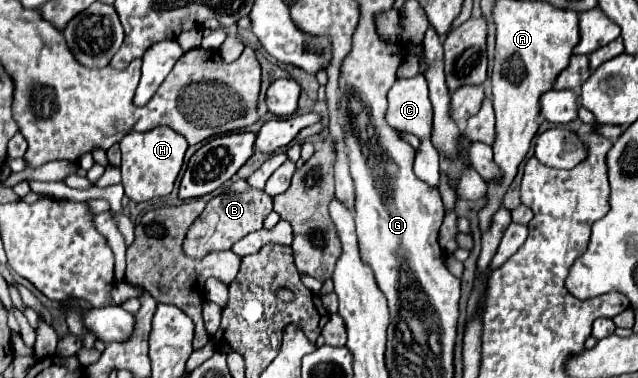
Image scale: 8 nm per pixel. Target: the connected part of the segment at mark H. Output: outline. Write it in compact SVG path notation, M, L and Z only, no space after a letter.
M162 125L162 127L154 127L150 131L144 131L144 133L130 131L120 141L120 149L122 149L124 193L126 193L128 199L140 203L140 201L148 201L148 199L154 199L154 197L168 195L172 191L174 181L178 177L178 171L182 167L188 143L180 133Z

